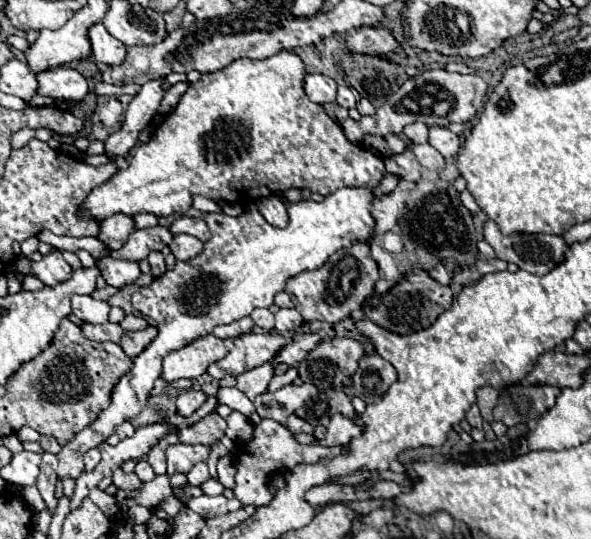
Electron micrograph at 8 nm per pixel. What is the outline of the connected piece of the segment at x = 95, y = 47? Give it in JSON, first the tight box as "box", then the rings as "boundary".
{"box":[89,23,127,67],"boundary":[[[95,23],[89,29],[89,43],[91,43],[93,57],[99,63],[113,67],[113,65],[119,65],[125,59],[127,47],[121,41],[117,41],[115,37],[111,37],[101,23]]]}

